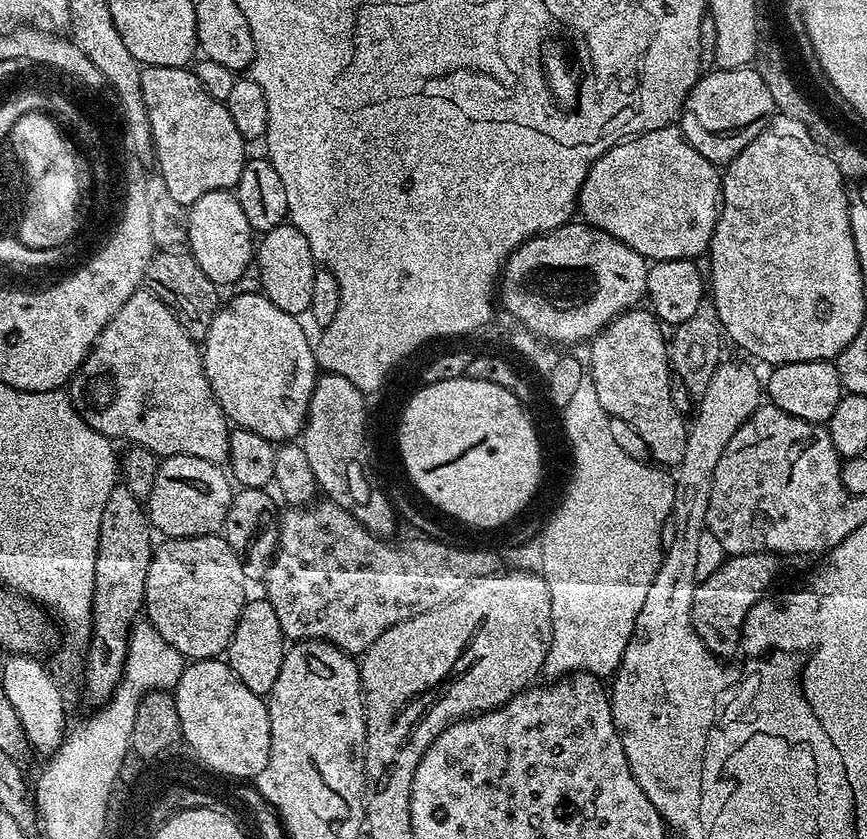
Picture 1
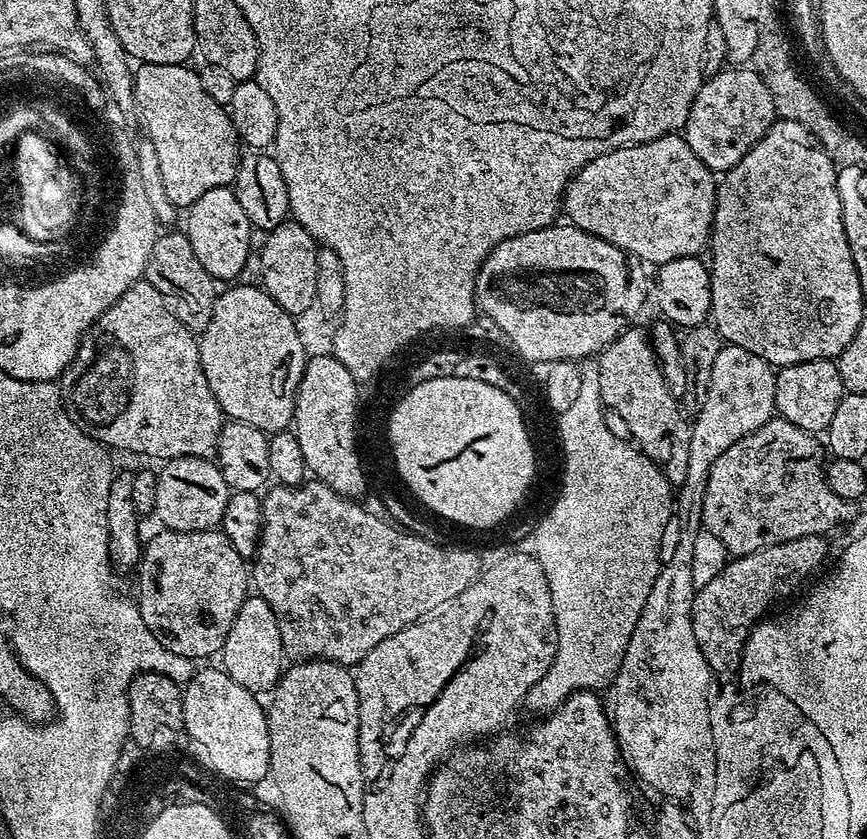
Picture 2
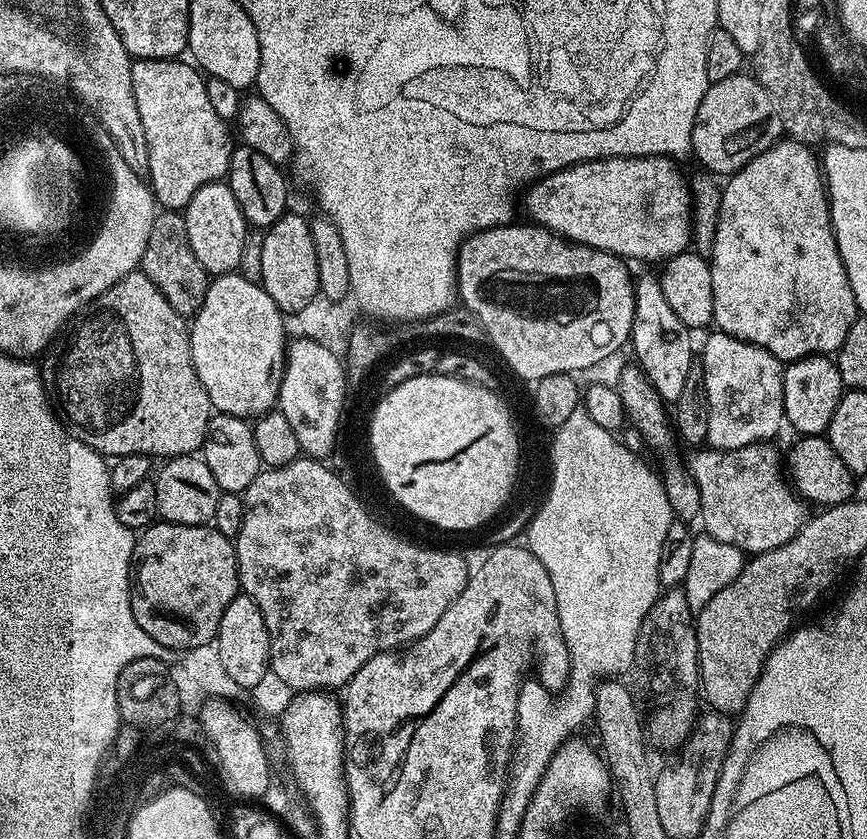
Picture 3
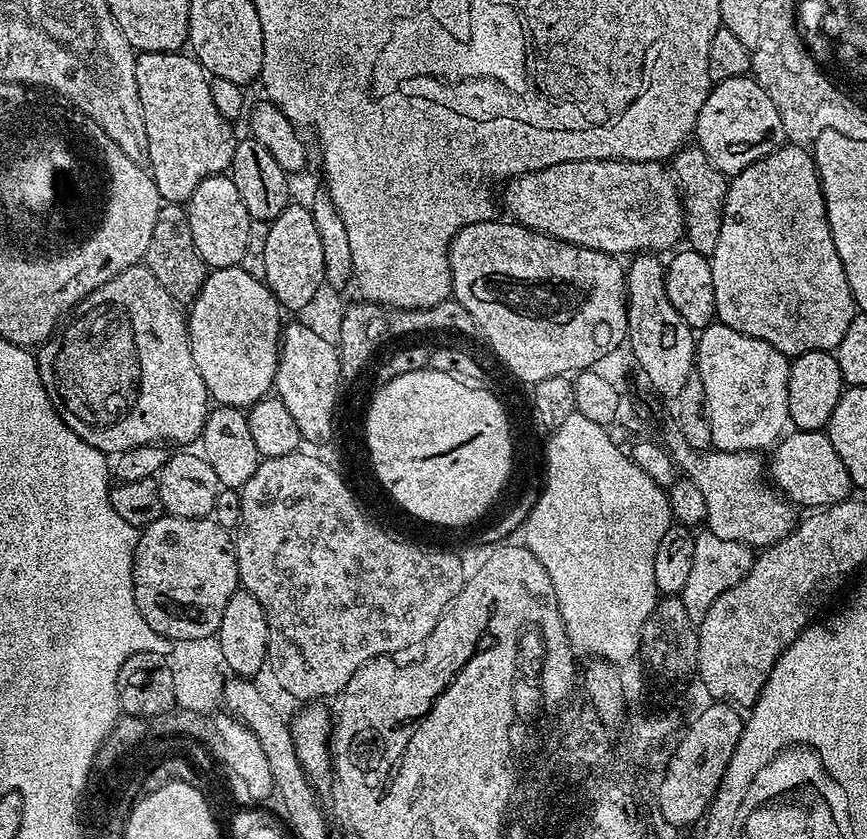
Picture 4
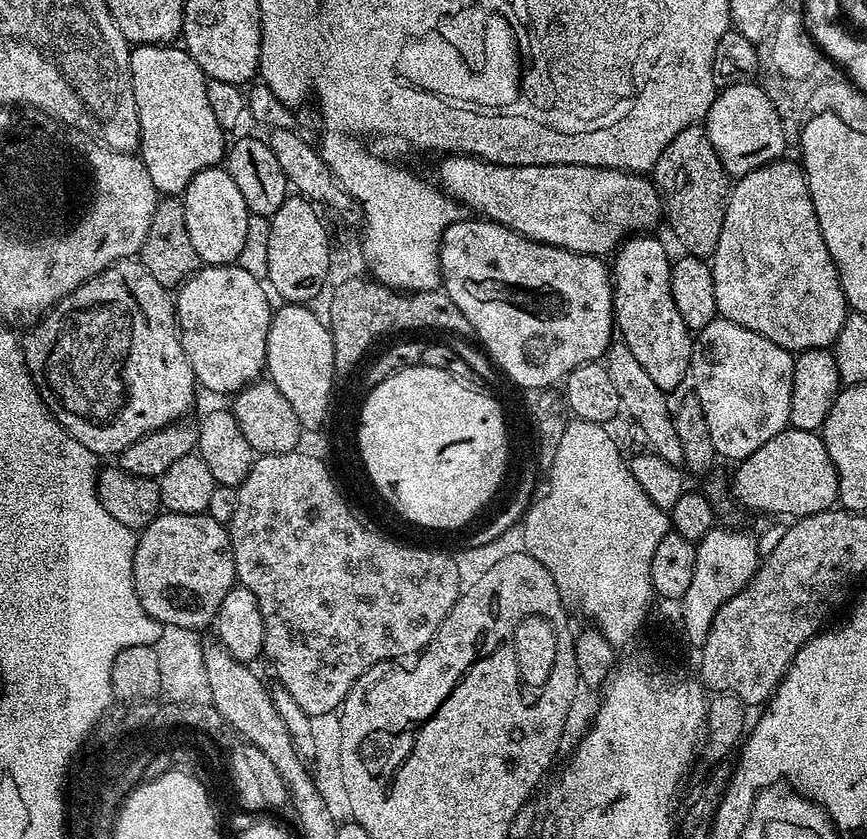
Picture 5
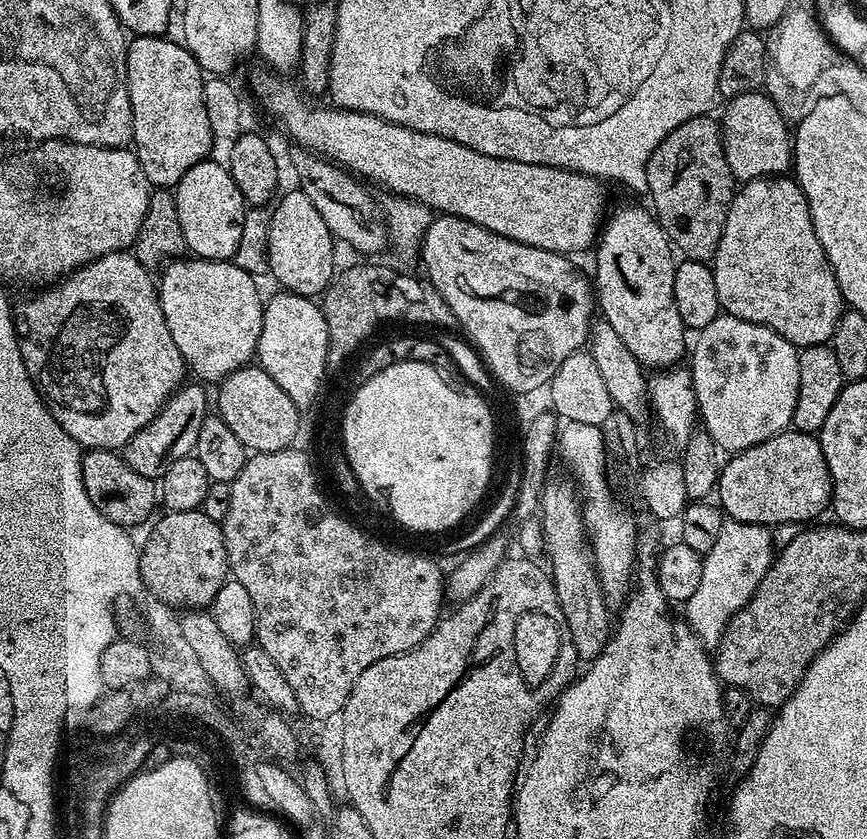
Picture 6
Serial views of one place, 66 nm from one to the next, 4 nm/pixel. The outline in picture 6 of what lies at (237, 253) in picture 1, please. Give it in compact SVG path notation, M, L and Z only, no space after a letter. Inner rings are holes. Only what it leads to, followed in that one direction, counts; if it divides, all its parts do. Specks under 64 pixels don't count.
M215 158L200 160L182 174L174 191L185 249L201 260L231 260L238 250L238 238L242 238L246 201L227 167Z

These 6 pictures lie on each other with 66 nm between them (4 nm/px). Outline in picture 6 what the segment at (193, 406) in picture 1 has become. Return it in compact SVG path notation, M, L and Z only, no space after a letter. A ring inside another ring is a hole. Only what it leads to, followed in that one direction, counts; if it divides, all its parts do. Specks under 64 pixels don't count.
M131 251L111 252L105 256L99 256L96 260L91 260L89 264L83 264L81 268L68 273L59 281L58 286L49 287L47 290L40 290L33 300L24 300L14 308L14 323L16 325L16 341L22 354L22 362L30 374L30 378L36 383L36 389L44 397L44 403L54 414L54 418L74 438L80 443L81 449L91 450L93 448L107 448L109 450L123 449L125 444L138 434L138 430L153 420L162 410L162 406L170 399L173 392L181 387L186 376L186 365L178 346L174 346L174 338L170 338L170 326L166 326L166 318L162 314L160 305L160 294L157 281L152 280L153 273L147 268L143 268L138 262L138 258Z

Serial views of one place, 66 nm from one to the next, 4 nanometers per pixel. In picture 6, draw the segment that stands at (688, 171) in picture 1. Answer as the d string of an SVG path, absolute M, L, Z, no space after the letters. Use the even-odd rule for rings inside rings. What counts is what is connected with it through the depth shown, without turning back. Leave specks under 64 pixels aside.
M263 71L253 78L252 88L256 91L257 98L264 103L265 110L296 139L295 143L299 147L307 148L317 156L327 157L349 173L365 181L373 180L374 183L389 188L389 193L420 200L437 213L461 216L463 220L488 228L494 234L502 234L506 238L538 246L542 250L573 254L572 252L580 252L583 248L591 249L597 243L598 233L606 219L605 185L597 177L587 176L585 172L573 172L571 168L494 158L487 151L470 150L470 146L462 146L462 142L454 142L438 134L419 132L401 124L391 124L374 114L313 102L302 95L296 84L287 84L284 81L287 79L271 71Z

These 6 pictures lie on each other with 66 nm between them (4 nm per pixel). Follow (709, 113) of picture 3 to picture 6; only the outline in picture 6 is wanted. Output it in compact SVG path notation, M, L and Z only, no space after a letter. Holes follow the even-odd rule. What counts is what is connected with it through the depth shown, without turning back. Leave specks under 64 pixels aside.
M763 91L747 92L741 96L731 97L727 101L728 109L722 115L722 135L726 162L730 162L732 176L737 182L760 180L763 176L779 176L787 173L794 164L794 136L790 125L783 120L782 114L771 98Z

